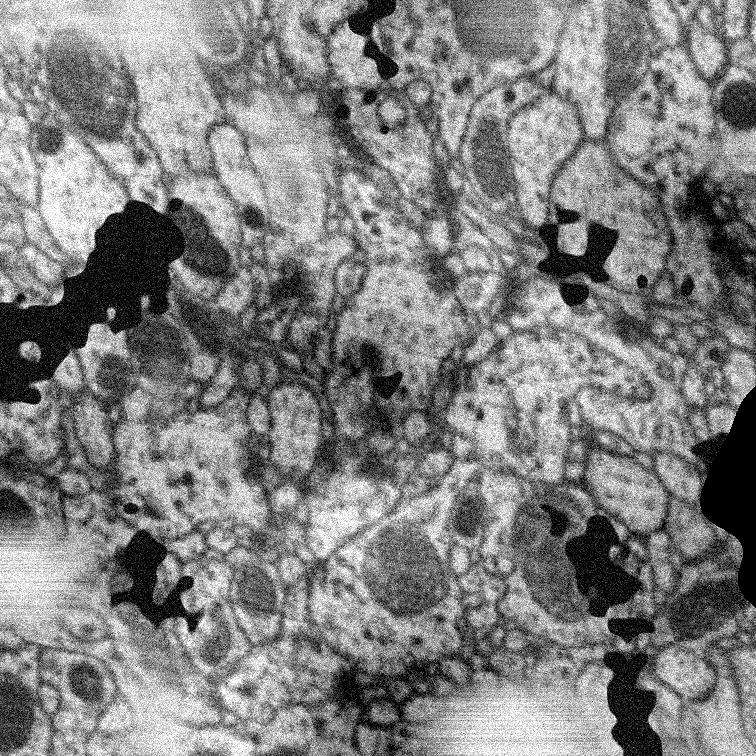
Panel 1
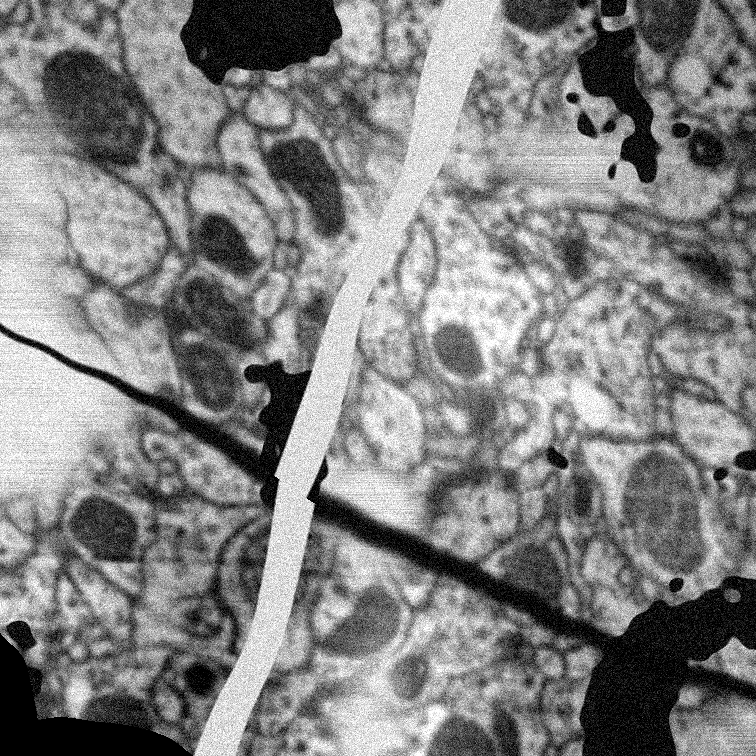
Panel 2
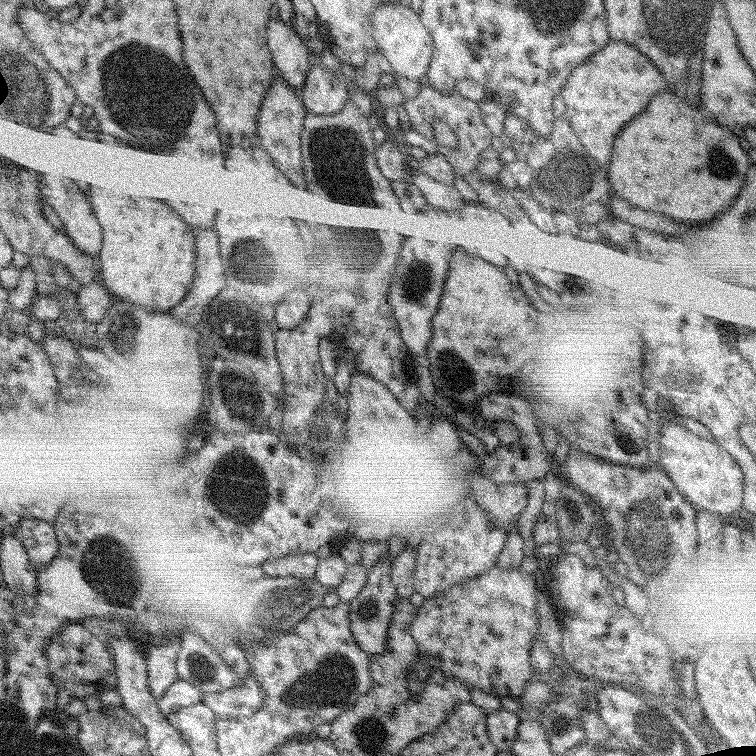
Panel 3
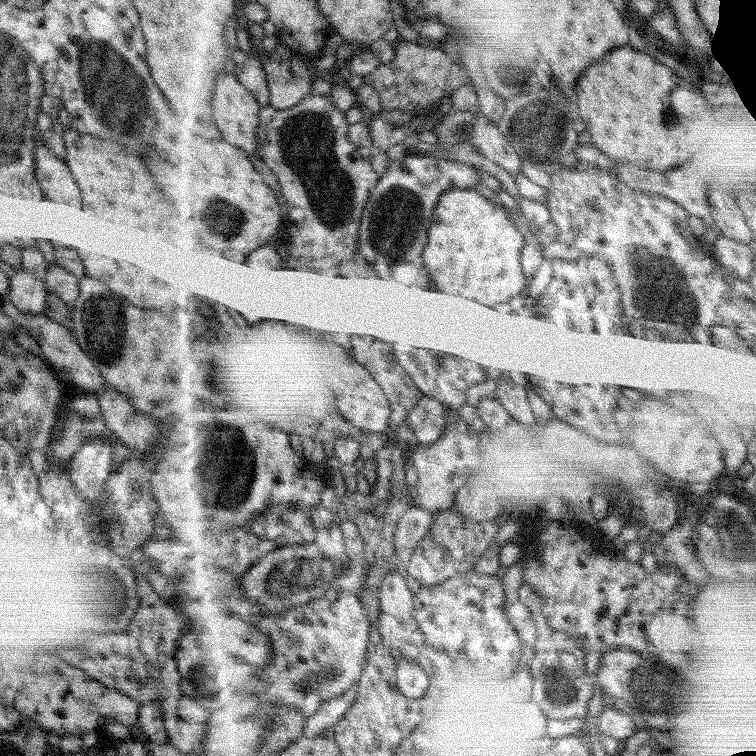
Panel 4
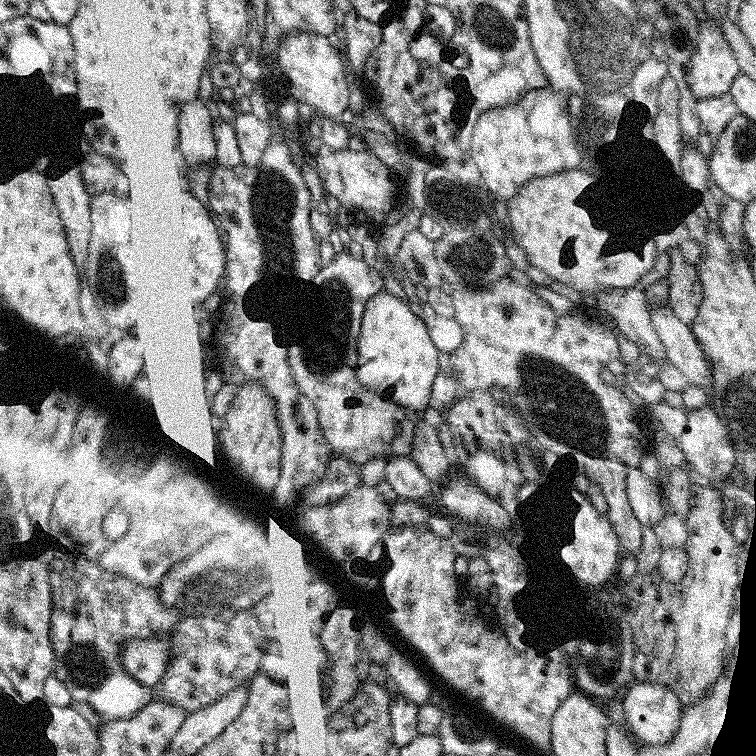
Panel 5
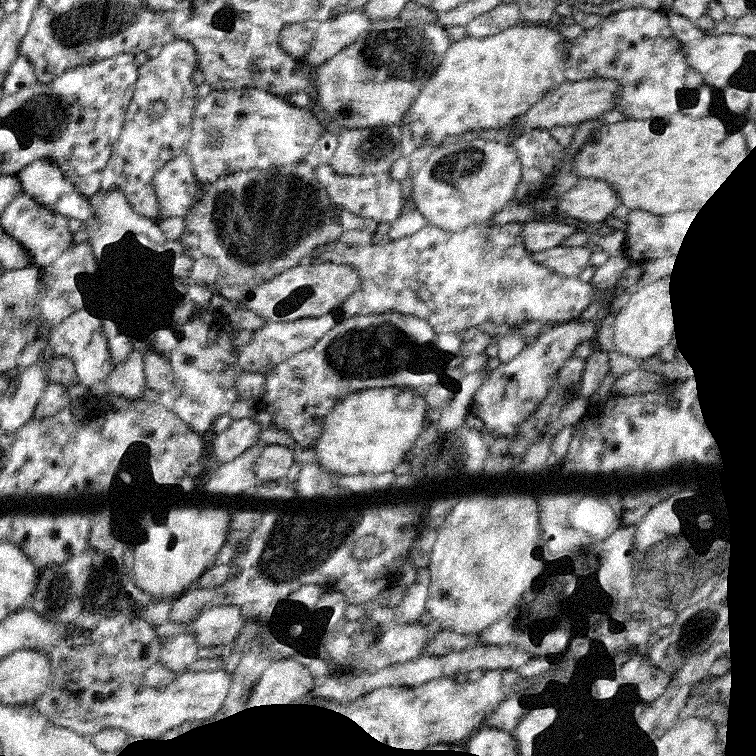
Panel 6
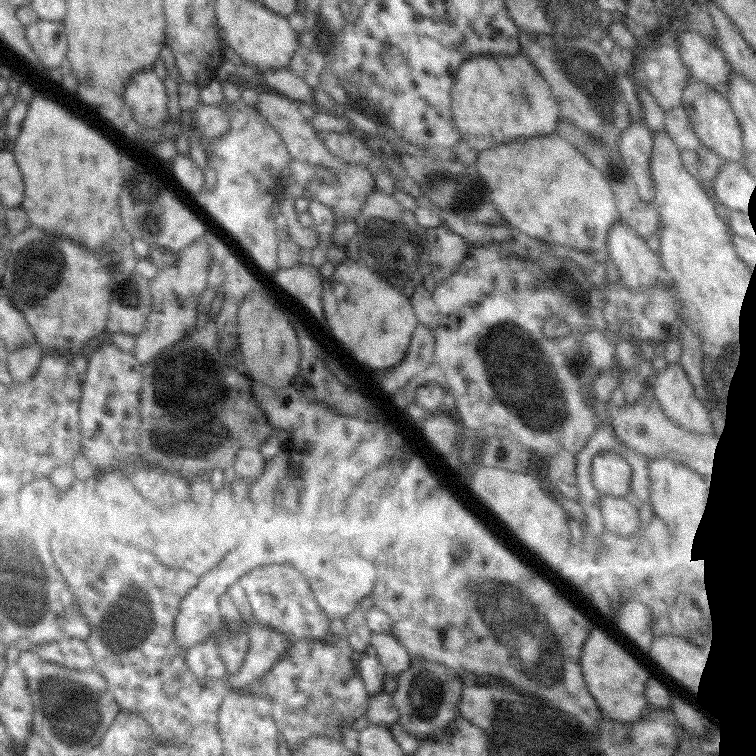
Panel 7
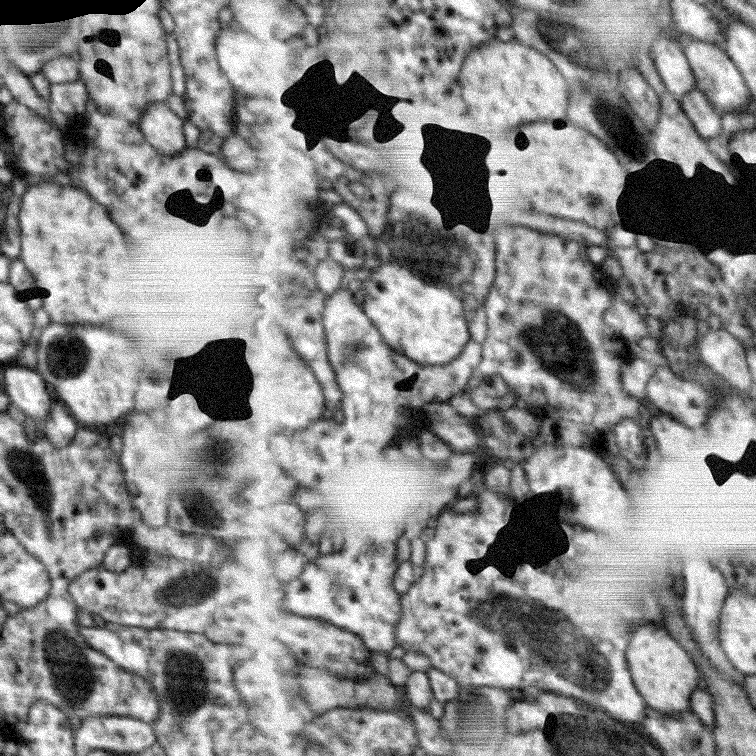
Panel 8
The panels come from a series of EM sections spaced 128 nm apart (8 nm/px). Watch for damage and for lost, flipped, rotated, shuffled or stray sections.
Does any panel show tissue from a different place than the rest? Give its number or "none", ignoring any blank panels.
none

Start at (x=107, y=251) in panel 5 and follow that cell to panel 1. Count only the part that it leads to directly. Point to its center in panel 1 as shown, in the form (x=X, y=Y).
(x=204, y=238)

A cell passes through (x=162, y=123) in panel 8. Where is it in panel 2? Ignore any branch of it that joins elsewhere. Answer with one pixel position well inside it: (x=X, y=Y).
(x=240, y=147)

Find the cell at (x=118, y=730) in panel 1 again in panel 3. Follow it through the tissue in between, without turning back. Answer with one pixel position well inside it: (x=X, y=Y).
(x=309, y=676)

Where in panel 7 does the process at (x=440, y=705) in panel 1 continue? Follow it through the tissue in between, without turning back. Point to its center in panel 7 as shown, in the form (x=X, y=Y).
(x=377, y=746)

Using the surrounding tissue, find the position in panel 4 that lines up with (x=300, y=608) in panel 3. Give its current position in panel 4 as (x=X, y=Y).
(x=293, y=589)

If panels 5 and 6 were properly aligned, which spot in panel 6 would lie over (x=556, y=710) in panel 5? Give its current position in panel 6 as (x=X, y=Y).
(x=14, y=550)

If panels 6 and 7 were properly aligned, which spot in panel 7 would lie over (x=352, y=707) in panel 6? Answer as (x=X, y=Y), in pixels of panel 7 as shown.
(x=702, y=330)

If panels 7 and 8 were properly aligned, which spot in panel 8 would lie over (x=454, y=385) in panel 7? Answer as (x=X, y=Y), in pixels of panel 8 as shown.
(x=510, y=376)

